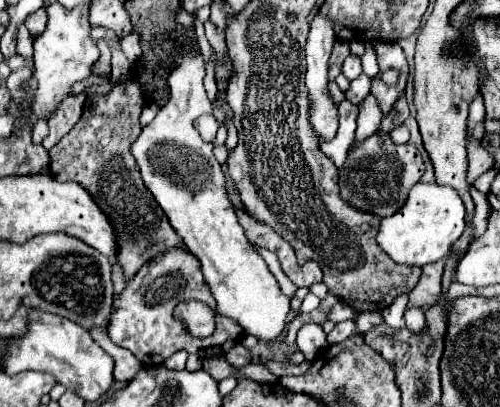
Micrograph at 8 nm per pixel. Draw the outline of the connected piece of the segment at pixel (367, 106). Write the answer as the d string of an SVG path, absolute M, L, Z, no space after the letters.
M367 95L363 99L363 103L359 105L359 117L357 117L357 131L355 131L355 139L349 147L355 149L355 145L359 145L359 141L365 141L367 137L371 137L375 133L375 129L379 129L379 123L383 119L383 113L377 107L377 101L373 95Z

